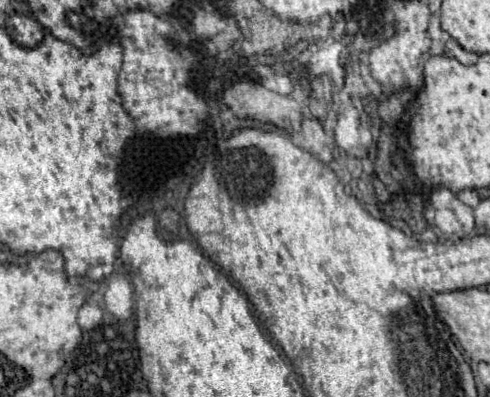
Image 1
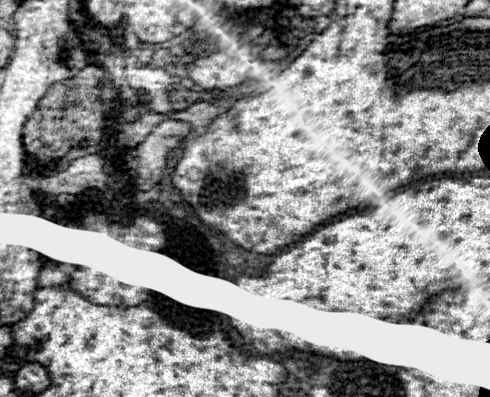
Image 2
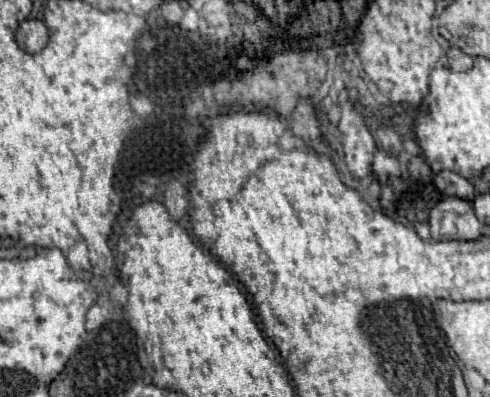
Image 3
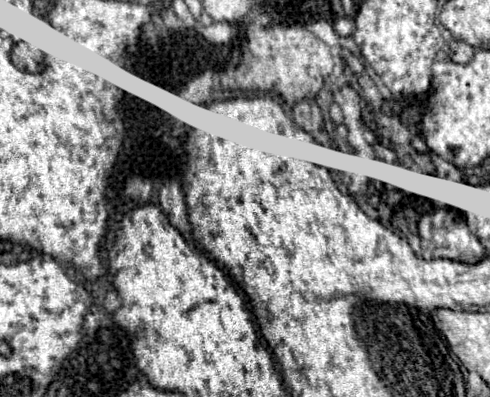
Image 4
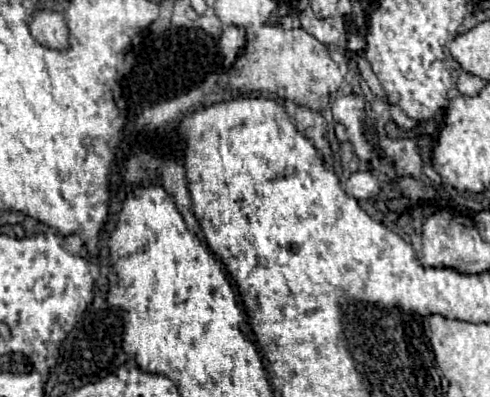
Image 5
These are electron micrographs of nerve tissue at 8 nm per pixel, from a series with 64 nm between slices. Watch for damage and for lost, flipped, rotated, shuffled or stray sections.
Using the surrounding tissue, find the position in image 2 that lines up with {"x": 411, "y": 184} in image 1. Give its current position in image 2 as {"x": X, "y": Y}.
{"x": 270, "y": 22}

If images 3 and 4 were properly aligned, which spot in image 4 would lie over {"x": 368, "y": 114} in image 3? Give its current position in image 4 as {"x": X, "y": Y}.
{"x": 369, "y": 107}

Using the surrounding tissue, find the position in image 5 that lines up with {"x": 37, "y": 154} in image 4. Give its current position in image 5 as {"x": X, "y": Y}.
{"x": 43, "y": 133}

